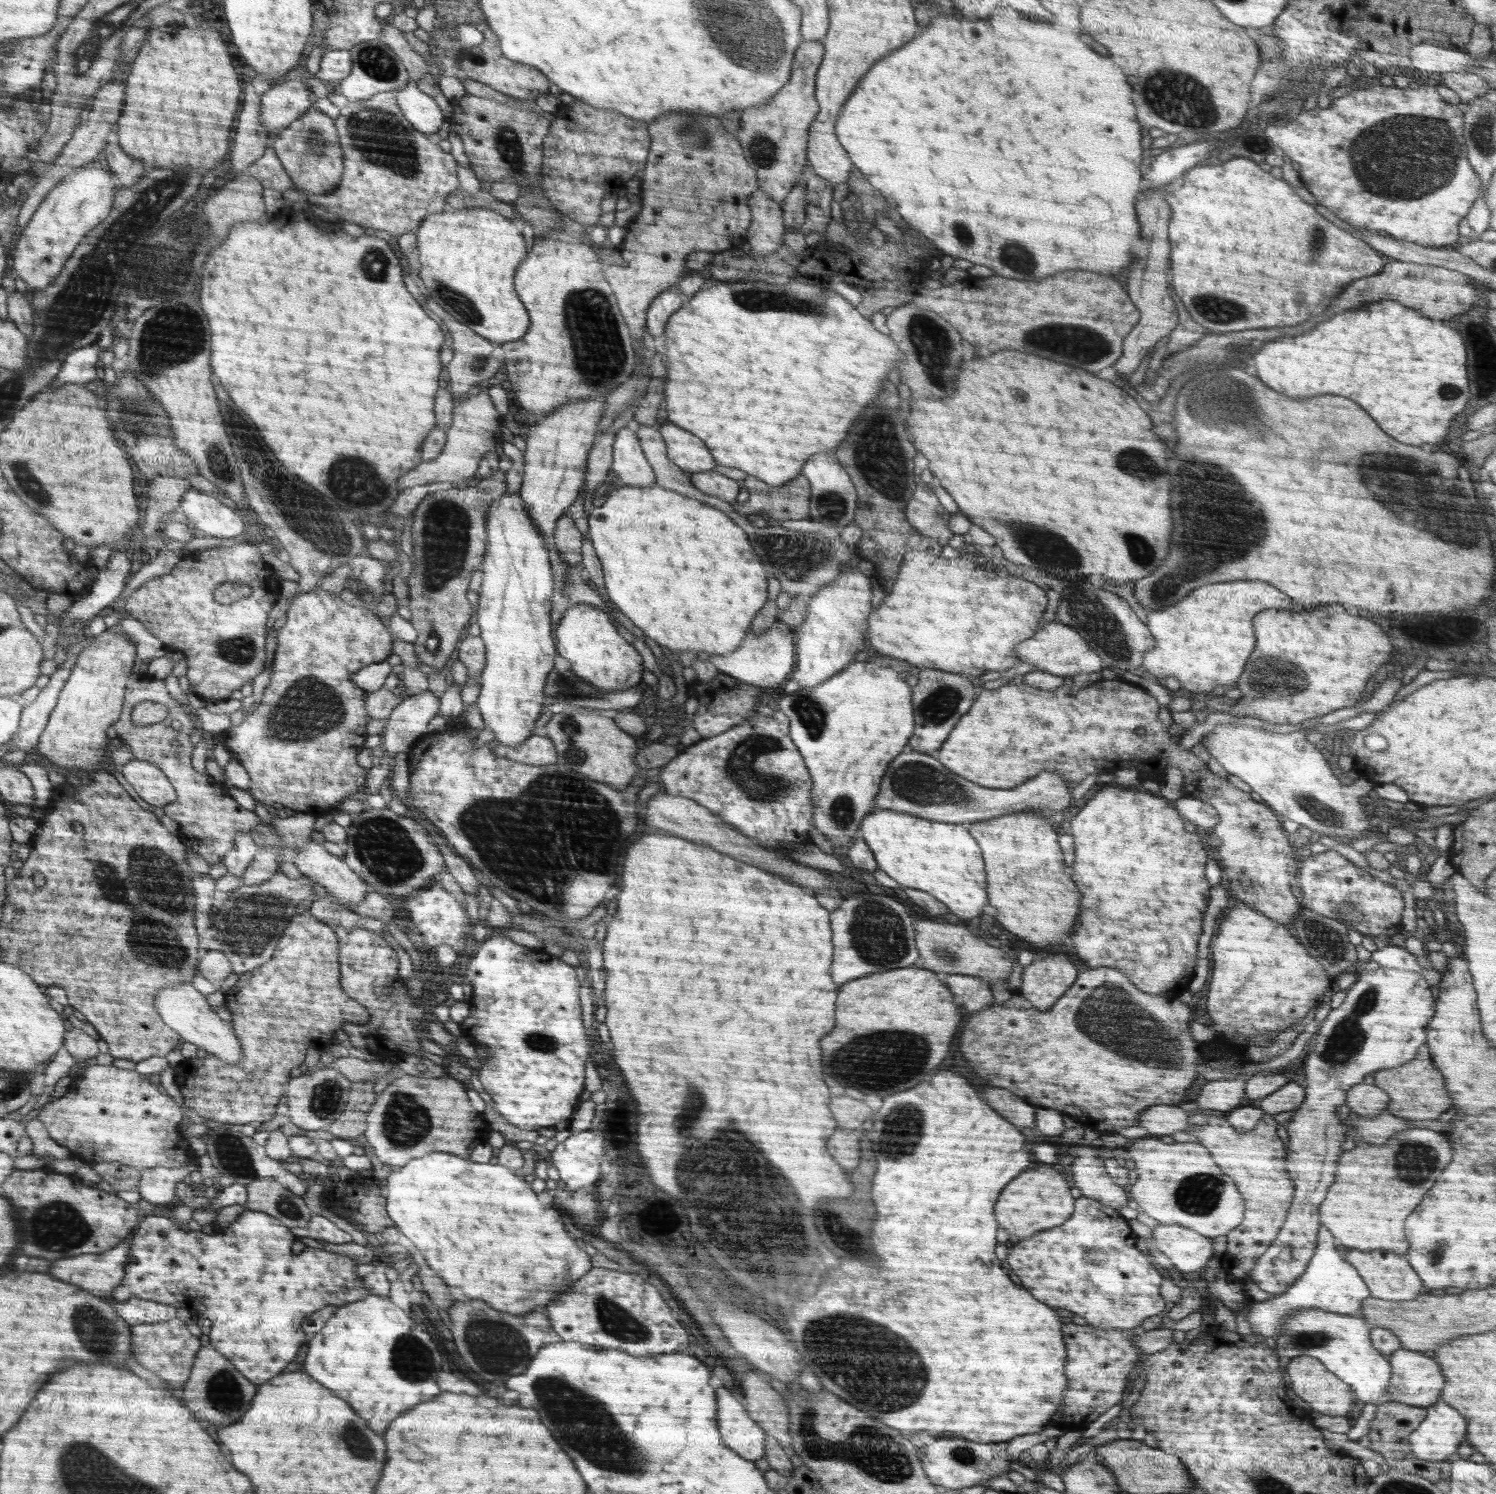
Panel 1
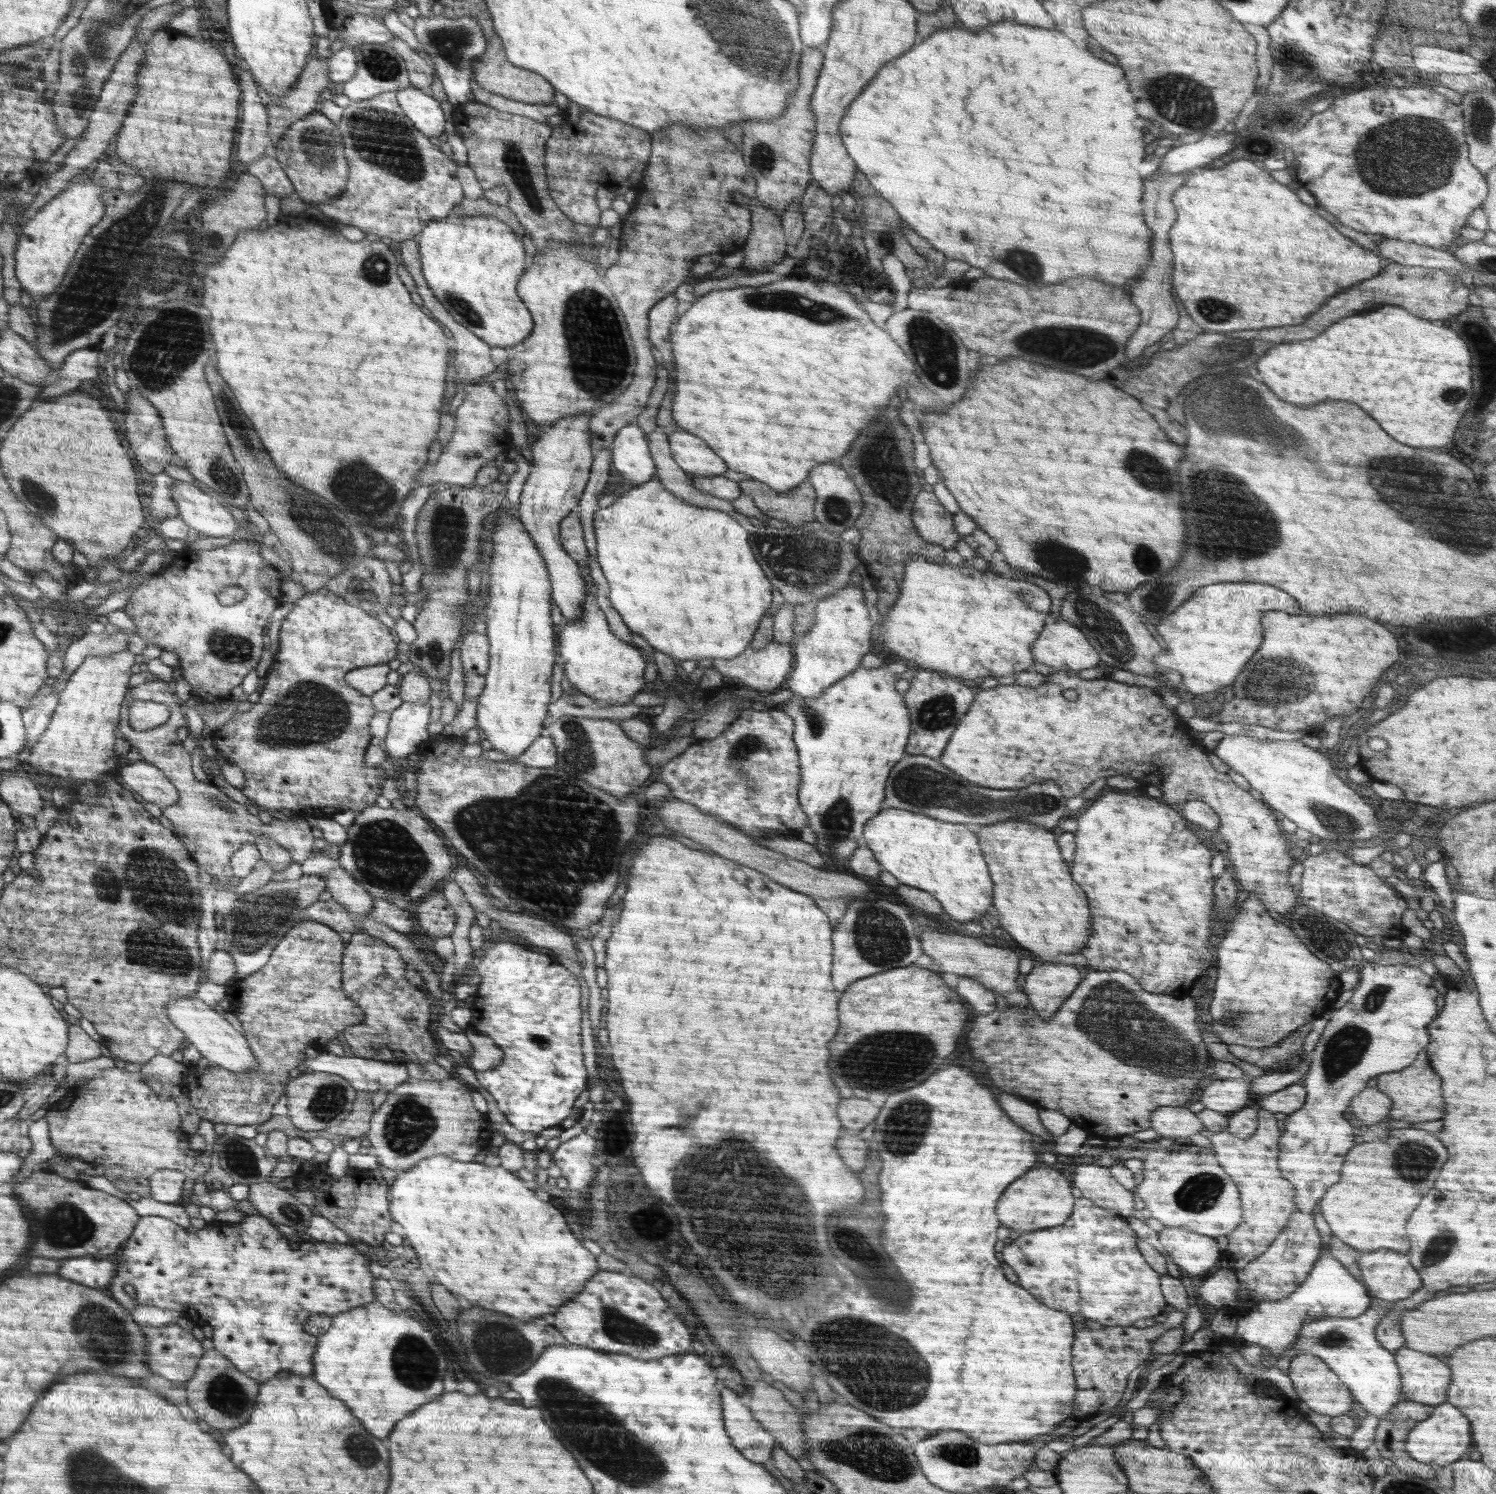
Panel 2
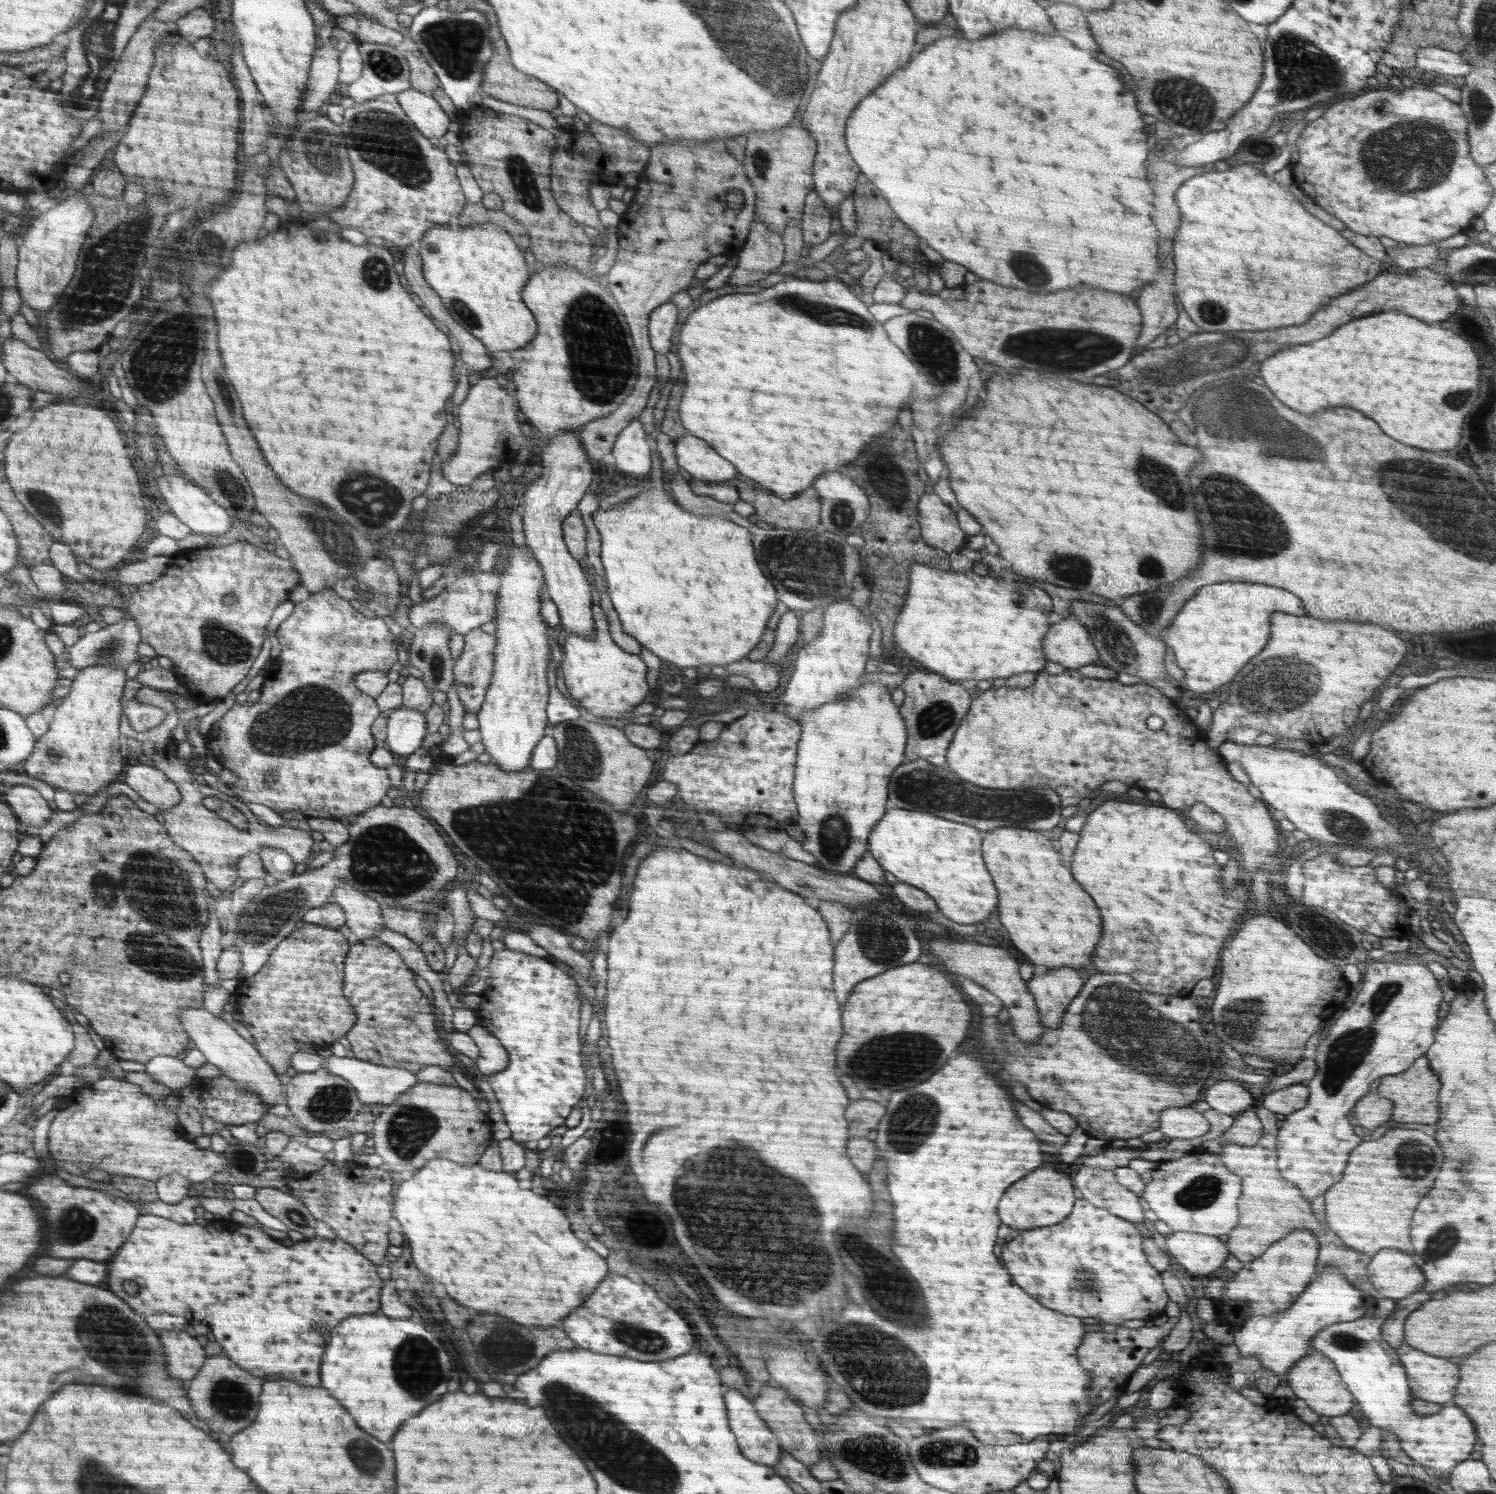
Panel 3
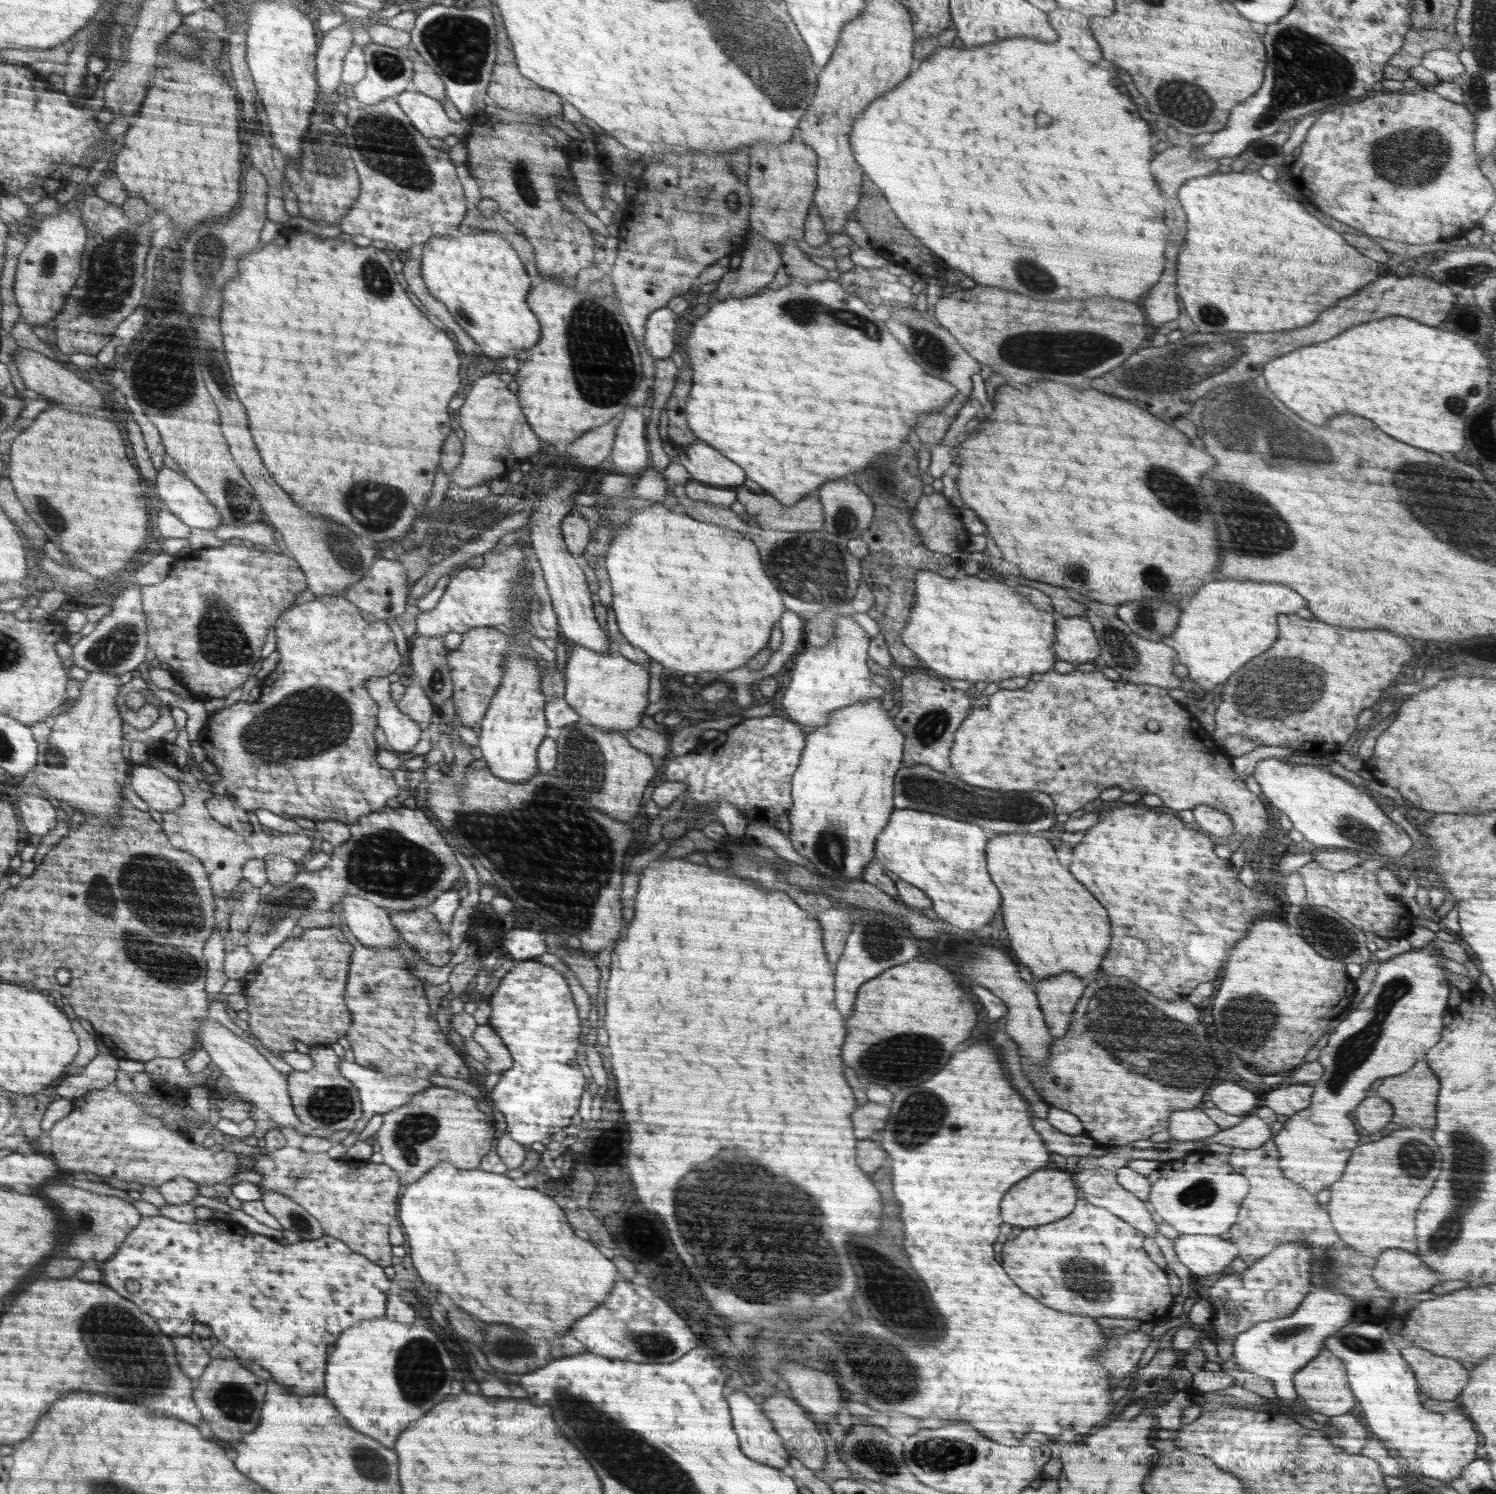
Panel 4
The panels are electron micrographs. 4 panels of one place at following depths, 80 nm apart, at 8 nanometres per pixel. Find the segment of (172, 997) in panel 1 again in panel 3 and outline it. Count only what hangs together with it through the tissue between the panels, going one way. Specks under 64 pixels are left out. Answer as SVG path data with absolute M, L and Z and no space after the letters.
M203 1005L187 1008L181 1013L181 1023L186 1027L189 1037L195 1042L195 1048L204 1053L206 1060L214 1064L226 1077L238 1082L238 1087L248 1088L248 1091L258 1090L262 1098L266 1098L266 1105L275 1106L282 1101L282 1083L273 1071L273 1067L266 1062L265 1057L250 1042L246 1042L236 1030L226 1024L222 1018L205 1009Z

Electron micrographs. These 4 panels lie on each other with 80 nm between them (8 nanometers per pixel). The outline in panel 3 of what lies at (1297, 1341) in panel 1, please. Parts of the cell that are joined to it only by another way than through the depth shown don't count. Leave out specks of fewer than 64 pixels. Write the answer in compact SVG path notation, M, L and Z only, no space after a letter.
M1385 1298L1380 1302L1368 1307L1364 1316L1350 1322L1339 1322L1323 1328L1310 1343L1311 1348L1326 1356L1328 1360L1337 1366L1342 1380L1347 1384L1347 1389L1353 1394L1355 1401L1360 1405L1360 1410L1368 1418L1369 1424L1382 1430L1395 1434L1400 1441L1402 1450L1415 1461L1416 1465L1425 1467L1432 1475L1440 1478L1448 1478L1452 1469L1458 1463L1469 1458L1476 1444L1476 1434L1470 1418L1462 1410L1450 1403L1443 1406L1436 1414L1418 1416L1411 1407L1413 1396L1408 1382L1406 1369L1400 1364L1396 1349L1392 1348L1381 1335L1381 1328L1385 1320L1395 1311L1396 1301Z

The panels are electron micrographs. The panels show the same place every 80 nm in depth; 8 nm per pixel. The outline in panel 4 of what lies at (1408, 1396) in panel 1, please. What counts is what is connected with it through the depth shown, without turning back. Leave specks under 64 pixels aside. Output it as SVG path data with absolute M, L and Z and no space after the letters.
M1413 1345L1401 1351L1403 1360L1414 1371L1423 1398L1441 1401L1458 1400L1458 1394L1468 1384L1468 1370L1452 1358L1438 1356Z

